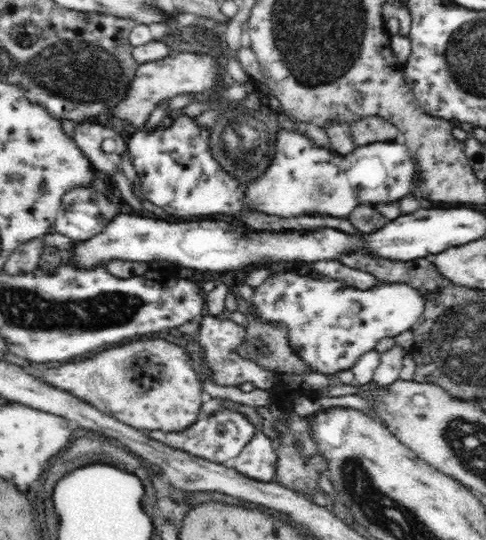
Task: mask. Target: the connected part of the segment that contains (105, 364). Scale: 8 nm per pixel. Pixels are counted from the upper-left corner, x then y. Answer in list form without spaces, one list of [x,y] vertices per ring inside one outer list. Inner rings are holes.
[[[163,339],[127,343],[91,359],[47,369],[43,373],[43,381],[68,391],[138,430],[181,432],[200,417],[203,388],[200,377],[191,366],[185,343],[173,345]]]

